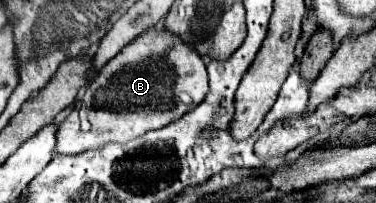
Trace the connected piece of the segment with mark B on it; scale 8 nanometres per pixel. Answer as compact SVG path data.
M157 24L143 34L139 34L133 42L129 42L117 56L113 56L91 80L91 84L85 86L81 98L73 104L73 110L59 122L57 128L57 146L55 152L59 154L79 154L85 150L101 148L107 142L119 142L125 144L147 130L157 130L173 120L181 118L185 112L195 108L207 94L209 82L207 82L207 68L201 56L185 44L179 36L169 32L163 24Z

